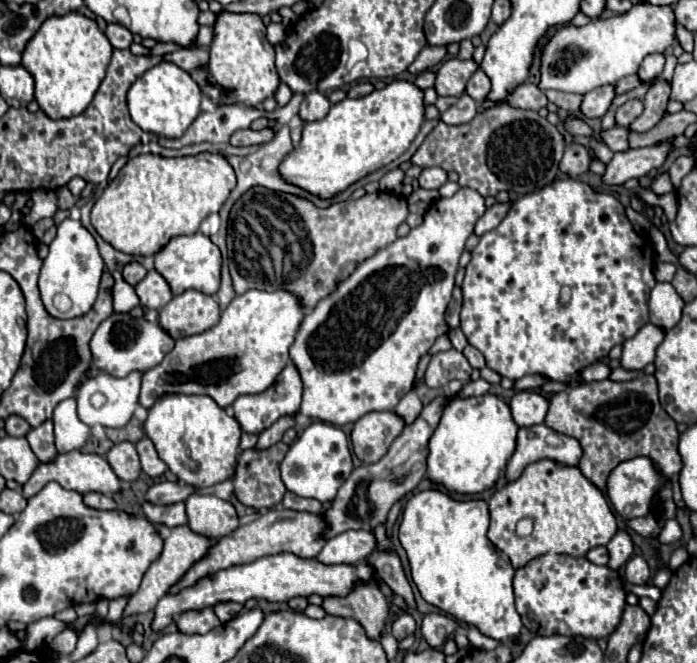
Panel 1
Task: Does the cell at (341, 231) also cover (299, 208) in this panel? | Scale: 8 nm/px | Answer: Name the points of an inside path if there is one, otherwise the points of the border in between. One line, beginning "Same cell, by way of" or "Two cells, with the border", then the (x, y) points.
Same cell, by way of (317, 231)

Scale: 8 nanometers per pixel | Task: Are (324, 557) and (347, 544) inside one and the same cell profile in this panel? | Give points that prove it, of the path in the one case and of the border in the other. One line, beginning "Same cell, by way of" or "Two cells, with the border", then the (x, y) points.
Same cell, by way of (338, 556)

